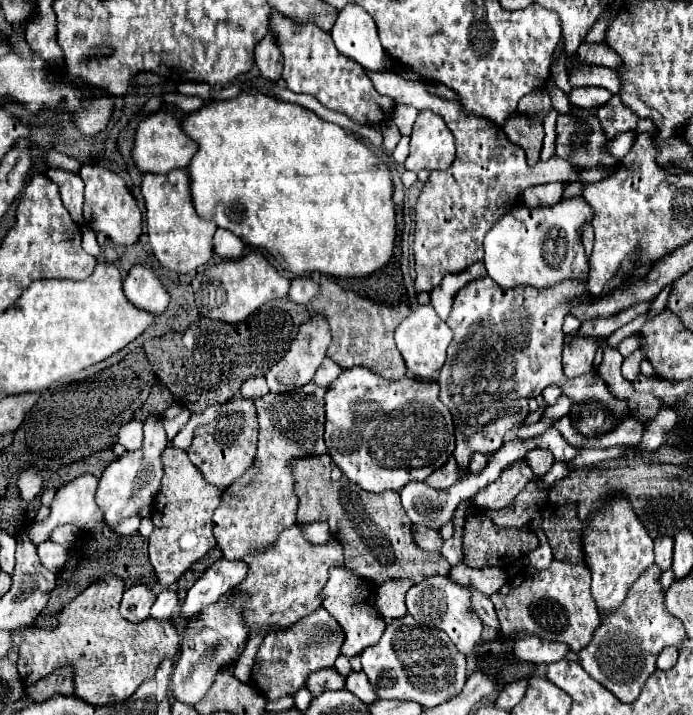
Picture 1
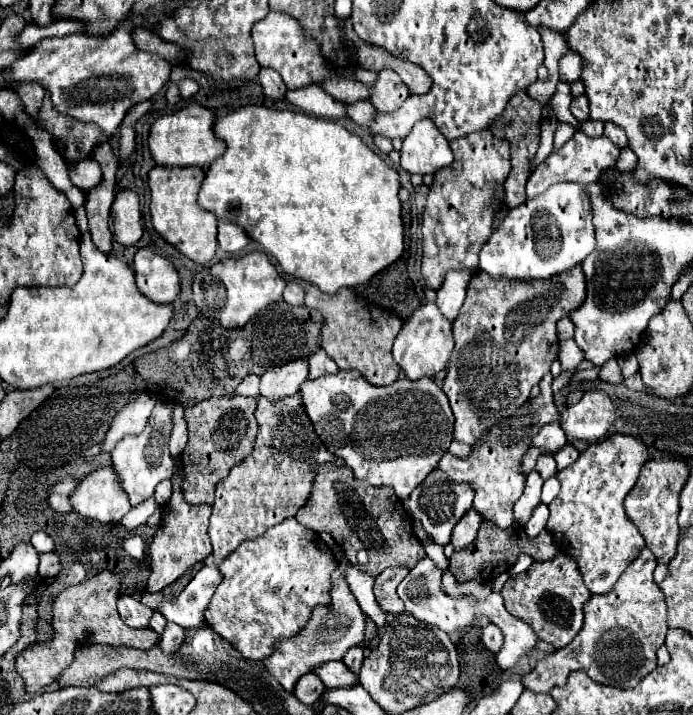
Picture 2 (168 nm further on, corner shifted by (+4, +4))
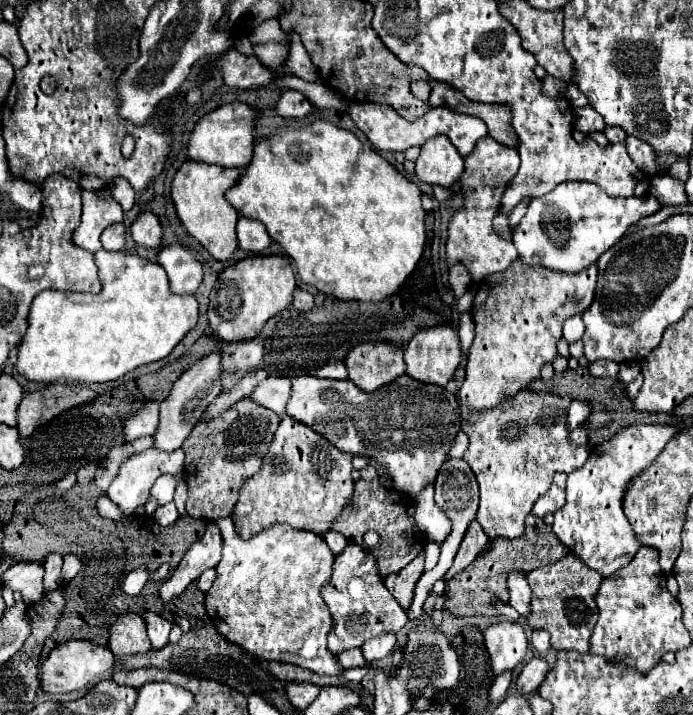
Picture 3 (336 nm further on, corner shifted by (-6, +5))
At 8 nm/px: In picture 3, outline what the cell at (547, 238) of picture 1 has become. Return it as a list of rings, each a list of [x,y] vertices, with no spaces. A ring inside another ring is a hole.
[[[562,182],[552,192],[532,198],[528,212],[514,230],[514,246],[526,266],[544,266],[564,274],[578,274],[616,244],[630,226],[660,210],[652,194],[614,198],[592,182]]]

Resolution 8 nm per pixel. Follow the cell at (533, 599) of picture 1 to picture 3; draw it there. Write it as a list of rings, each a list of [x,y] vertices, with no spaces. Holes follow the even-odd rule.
[[[566,554],[554,564],[540,566],[526,574],[532,588],[530,614],[526,624],[530,630],[546,630],[552,636],[552,648],[556,650],[576,650],[580,654],[588,652],[588,640],[592,636],[594,624],[598,620],[598,606],[594,596],[602,584],[602,576],[588,570],[580,558]]]

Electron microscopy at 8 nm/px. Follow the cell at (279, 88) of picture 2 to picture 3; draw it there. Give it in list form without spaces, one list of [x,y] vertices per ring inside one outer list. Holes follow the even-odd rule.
[[[286,90],[286,92],[282,92],[282,96],[276,104],[276,112],[284,118],[304,118],[306,114],[312,112],[312,104],[306,100],[304,94]]]

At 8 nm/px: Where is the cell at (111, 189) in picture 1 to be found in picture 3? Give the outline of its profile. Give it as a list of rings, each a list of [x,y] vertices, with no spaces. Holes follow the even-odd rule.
[[[142,212],[130,226],[130,234],[132,240],[140,246],[146,248],[158,248],[160,246],[160,238],[162,238],[162,226],[158,216],[154,216],[152,212]]]

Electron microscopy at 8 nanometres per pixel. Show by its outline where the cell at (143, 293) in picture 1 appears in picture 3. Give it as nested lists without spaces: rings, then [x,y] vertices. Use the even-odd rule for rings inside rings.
[[[180,244],[164,246],[158,264],[166,270],[174,294],[194,294],[202,282],[202,264]]]

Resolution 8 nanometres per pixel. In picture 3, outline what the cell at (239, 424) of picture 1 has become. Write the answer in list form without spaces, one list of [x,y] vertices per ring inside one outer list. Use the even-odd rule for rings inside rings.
[[[242,398],[216,418],[200,418],[192,434],[182,444],[186,452],[184,478],[188,482],[186,512],[190,516],[202,520],[218,520],[230,516],[238,498],[238,488],[246,478],[260,470],[262,458],[268,452],[268,444],[274,436],[274,430],[278,428],[278,422],[280,418],[272,410],[256,406],[256,402],[250,398]]]

